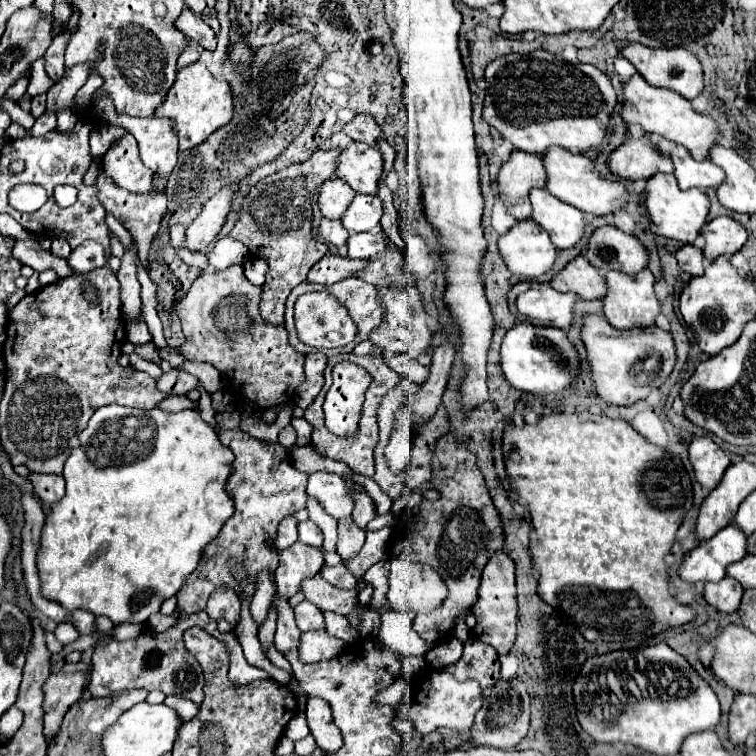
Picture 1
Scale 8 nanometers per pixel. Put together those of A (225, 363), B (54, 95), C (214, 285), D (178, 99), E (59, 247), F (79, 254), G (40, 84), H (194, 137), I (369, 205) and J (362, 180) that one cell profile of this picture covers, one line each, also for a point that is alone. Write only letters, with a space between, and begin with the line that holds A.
A C
B
D H
E
F
G
I
J

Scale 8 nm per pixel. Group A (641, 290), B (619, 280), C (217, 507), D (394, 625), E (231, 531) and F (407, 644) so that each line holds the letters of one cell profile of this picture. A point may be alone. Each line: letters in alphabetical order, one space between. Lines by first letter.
A B
C
D F
E

